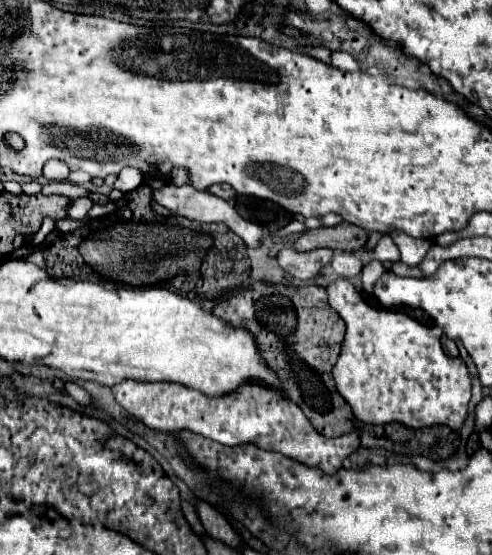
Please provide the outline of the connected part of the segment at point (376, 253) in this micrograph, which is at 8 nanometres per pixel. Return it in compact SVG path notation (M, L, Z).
M383 235L383 237L379 239L379 243L377 243L373 249L369 249L369 251L363 249L359 257L361 257L363 263L371 263L371 261L381 261L381 263L389 261L395 263L401 259L399 249L391 239L390 235Z

